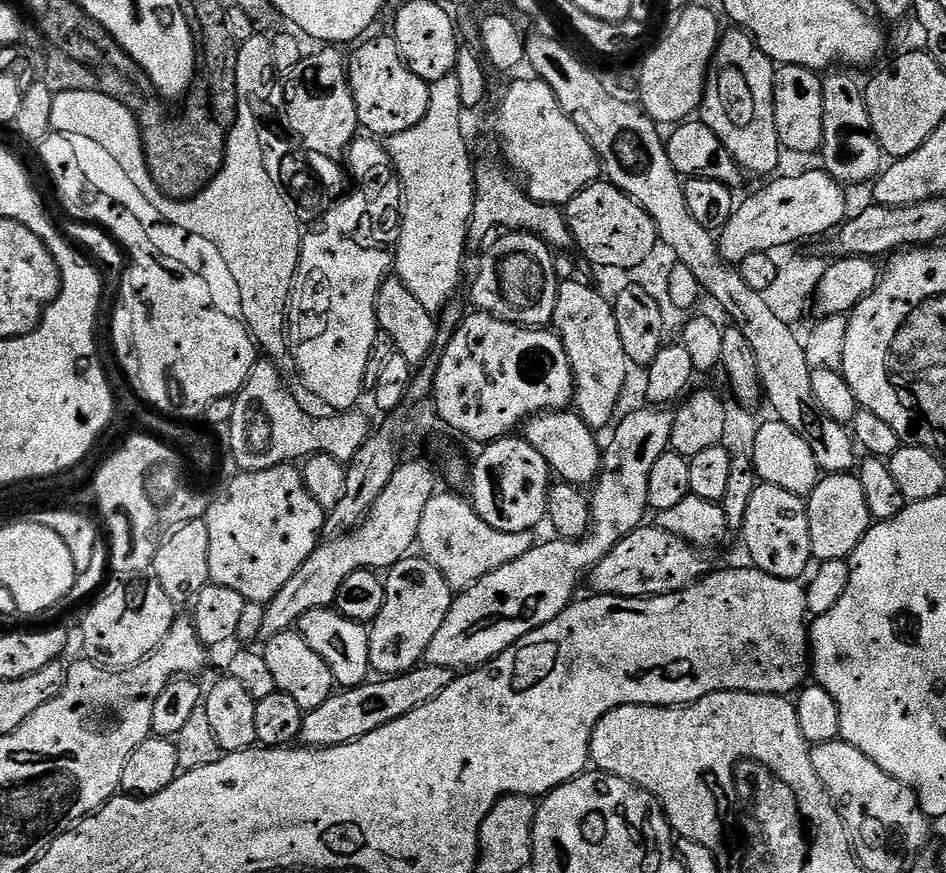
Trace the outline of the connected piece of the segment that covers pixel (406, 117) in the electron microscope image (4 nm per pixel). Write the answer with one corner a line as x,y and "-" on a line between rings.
371,36
361,39
351,49
352,56
350,52
347,57
348,85
354,94
360,128
373,137
387,138
402,134
402,130
410,130
410,126
418,126
418,122
426,118
430,106
430,84
406,66
395,36

